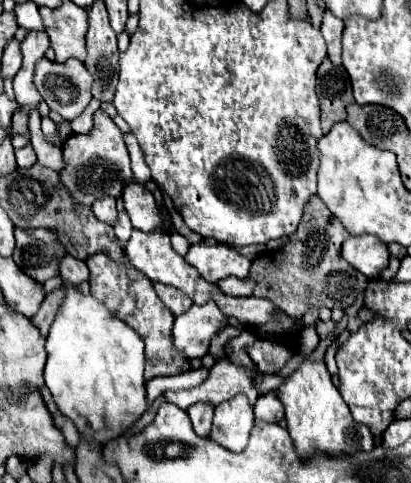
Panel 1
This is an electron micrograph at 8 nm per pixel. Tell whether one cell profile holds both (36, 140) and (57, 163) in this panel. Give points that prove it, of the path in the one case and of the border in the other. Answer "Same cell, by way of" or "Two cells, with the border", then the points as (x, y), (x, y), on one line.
Same cell, by way of (42, 157)

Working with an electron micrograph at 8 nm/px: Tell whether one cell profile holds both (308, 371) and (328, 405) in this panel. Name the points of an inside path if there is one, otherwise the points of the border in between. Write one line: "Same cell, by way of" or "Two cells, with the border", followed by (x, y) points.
Same cell, by way of (318, 388)

